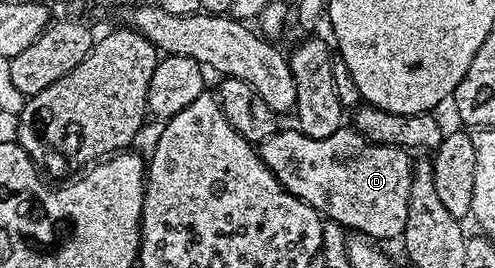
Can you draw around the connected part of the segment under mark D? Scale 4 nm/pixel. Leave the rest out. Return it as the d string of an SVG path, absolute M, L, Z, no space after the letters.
M296 127L278 128L276 133L259 143L261 161L275 175L279 184L291 195L303 199L322 218L335 221L346 230L364 233L370 239L400 238L407 227L407 203L411 195L413 161L399 145L374 145L352 127L336 129L323 139L309 137Z

